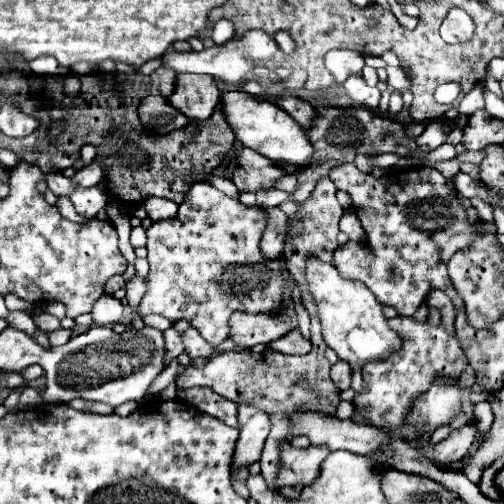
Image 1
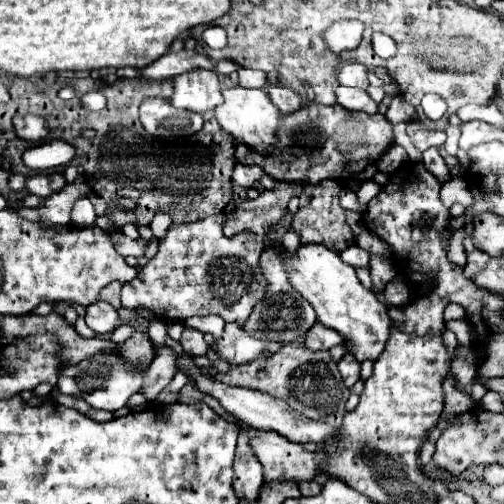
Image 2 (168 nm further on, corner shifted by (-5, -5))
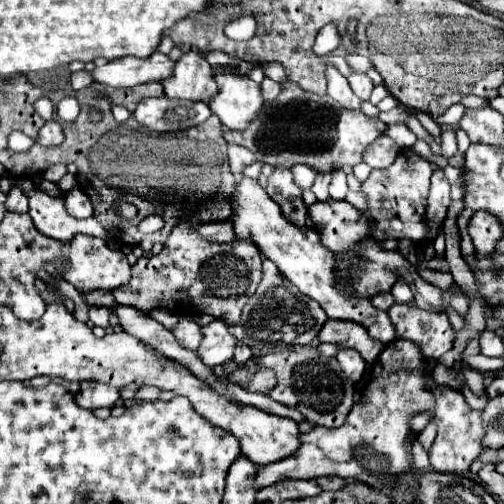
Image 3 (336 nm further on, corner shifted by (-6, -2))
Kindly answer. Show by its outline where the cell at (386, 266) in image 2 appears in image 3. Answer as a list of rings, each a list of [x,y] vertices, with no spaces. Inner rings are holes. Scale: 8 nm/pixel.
[[[377,293],[377,295],[373,295],[371,303],[373,303],[375,307],[379,307],[379,309],[387,311],[387,309],[395,303],[395,299],[393,299],[393,295],[391,295],[391,293]]]

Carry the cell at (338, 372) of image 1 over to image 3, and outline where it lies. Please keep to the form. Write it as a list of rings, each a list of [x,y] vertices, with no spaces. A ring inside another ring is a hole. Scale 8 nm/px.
[[[341,349],[341,351],[337,353],[337,361],[339,361],[343,373],[347,375],[347,379],[351,379],[353,383],[359,383],[361,377],[365,375],[367,363],[363,363],[363,357],[361,357],[357,351]]]

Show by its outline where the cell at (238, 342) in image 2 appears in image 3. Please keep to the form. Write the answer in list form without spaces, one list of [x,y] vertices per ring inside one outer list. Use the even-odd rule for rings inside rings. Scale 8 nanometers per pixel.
[[[213,321],[203,327],[203,347],[199,347],[197,355],[207,367],[215,367],[233,359],[235,347],[237,339],[229,333],[227,325],[223,321]]]

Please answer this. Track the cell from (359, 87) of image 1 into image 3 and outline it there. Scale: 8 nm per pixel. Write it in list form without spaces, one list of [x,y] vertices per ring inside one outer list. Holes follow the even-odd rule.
[[[327,67],[327,93],[341,105],[347,109],[359,109],[361,107],[361,99],[351,91],[347,79],[335,69],[335,67]]]

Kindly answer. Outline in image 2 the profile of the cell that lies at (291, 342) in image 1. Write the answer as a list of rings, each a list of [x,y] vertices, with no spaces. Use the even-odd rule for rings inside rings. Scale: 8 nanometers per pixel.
[[[320,322],[314,324],[312,330],[308,330],[306,342],[304,342],[304,346],[308,350],[330,350],[332,346],[338,346],[338,344],[344,344],[342,334],[338,334],[336,330],[330,330],[326,326],[322,326]]]

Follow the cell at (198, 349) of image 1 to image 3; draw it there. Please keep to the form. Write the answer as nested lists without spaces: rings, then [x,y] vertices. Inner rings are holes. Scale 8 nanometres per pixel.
[[[181,317],[179,323],[173,329],[175,339],[179,339],[179,343],[191,351],[197,351],[203,339],[203,331],[201,327],[191,319],[191,317]]]

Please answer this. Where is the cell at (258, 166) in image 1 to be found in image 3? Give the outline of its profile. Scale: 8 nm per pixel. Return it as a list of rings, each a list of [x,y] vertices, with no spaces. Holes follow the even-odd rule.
[[[229,145],[229,165],[235,175],[241,173],[253,161],[255,161],[255,155],[251,151],[247,151],[245,147],[239,147],[239,145]]]

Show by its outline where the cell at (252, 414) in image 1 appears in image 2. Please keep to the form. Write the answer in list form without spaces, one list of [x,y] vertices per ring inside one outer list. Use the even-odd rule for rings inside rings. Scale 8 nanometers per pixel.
[[[240,432],[234,458],[234,492],[238,494],[238,498],[256,500],[262,482],[262,466],[250,448],[246,432]]]

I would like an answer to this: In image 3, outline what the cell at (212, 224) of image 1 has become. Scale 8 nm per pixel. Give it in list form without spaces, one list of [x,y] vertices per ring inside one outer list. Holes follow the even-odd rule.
[[[179,223],[173,227],[165,247],[159,255],[141,257],[131,271],[131,281],[115,289],[115,301],[119,305],[129,305],[139,311],[165,309],[175,315],[201,315],[209,313],[213,317],[227,317],[233,325],[239,323],[241,311],[249,297],[261,283],[261,253],[253,239],[235,239],[231,243],[211,243],[199,231],[195,223]]]

